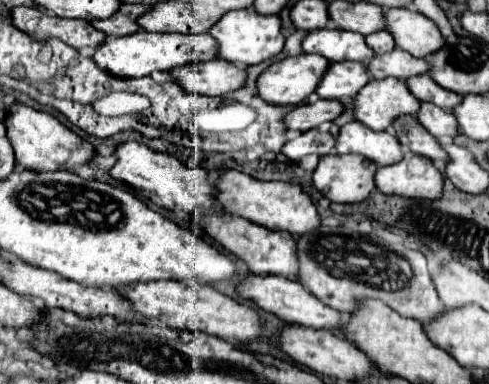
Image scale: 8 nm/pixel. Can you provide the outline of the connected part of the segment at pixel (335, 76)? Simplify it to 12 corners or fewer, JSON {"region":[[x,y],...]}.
{"region":[[330,63],[316,93],[350,99],[370,81],[364,63]]}

